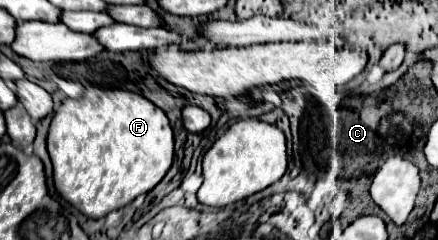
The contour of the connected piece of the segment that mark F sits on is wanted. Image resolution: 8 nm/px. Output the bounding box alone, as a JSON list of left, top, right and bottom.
[48,87,174,219]

